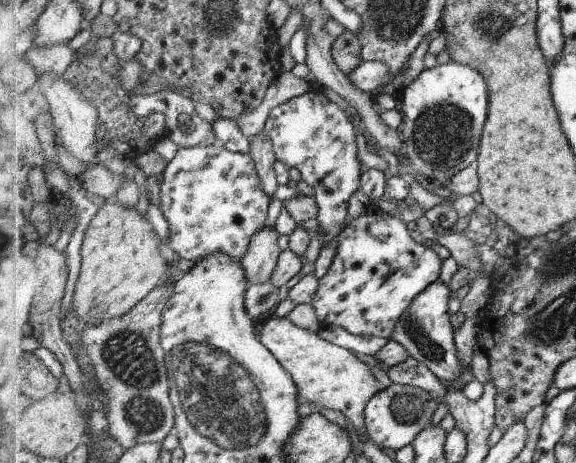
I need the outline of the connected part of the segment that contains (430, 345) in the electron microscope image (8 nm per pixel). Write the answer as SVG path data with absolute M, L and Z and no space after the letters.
M435 280L433 284L427 286L411 300L409 308L402 313L401 319L396 323L390 339L400 343L413 359L425 364L442 383L449 382L454 388L462 390L460 377L464 368L455 355L453 327L451 327L451 317L447 311L451 292L449 286L440 280Z

